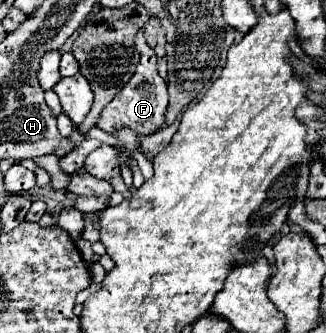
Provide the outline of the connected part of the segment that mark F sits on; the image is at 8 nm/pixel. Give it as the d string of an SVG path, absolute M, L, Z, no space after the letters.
M143 29L137 33L137 51L141 53L141 61L137 65L137 73L131 77L129 85L125 85L121 89L121 93L101 113L101 121L99 121L97 127L107 131L107 133L115 133L115 131L127 127L127 129L135 131L139 137L145 137L145 135L151 135L151 133L159 131L163 127L163 123L165 123L167 85L157 73L157 59L153 55L151 47L145 43Z

